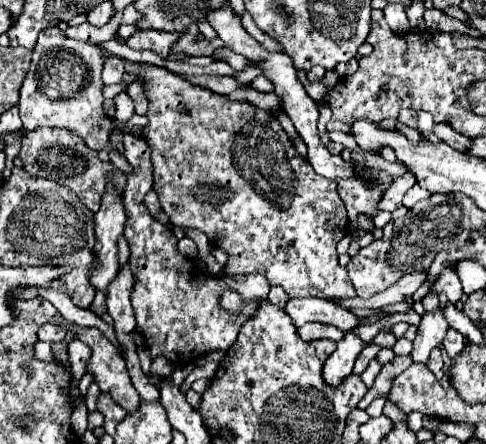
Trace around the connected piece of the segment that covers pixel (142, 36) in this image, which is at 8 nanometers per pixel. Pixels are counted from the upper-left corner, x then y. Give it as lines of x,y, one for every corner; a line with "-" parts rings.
137,30
129,40
127,46
133,50
155,50
163,58
167,58
171,44
179,38
179,34
159,32
159,30

